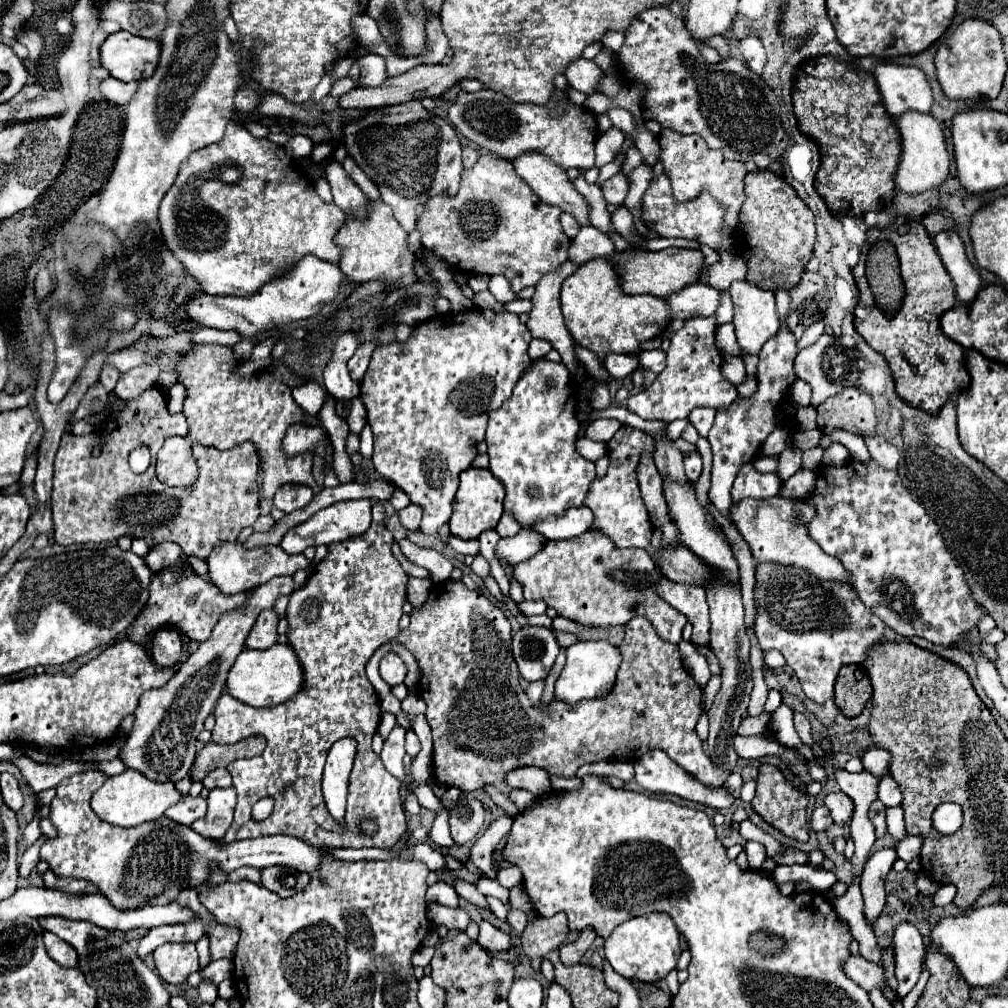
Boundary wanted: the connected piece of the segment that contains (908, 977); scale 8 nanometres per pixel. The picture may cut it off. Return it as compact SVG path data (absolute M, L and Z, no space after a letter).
M901 921L893 931L893 953L895 953L895 977L897 977L897 1001L901 1001L917 983L925 945L917 927L909 921Z

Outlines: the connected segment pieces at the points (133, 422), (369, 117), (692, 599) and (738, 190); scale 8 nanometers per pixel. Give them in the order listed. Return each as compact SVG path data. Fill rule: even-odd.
M153 387L147 389L137 401L127 403L127 407L113 417L113 427L101 435L103 453L101 457L93 457L91 449L97 445L97 431L75 437L65 433L61 439L61 447L55 457L55 477L53 477L53 491L51 491L51 511L53 511L53 525L57 545L73 545L73 543L97 543L97 541L117 541L123 535L141 537L149 547L161 541L177 543L185 555L197 555L199 559L207 559L213 551L213 545L221 541L235 541L241 529L251 527L259 517L259 461L257 449L253 443L243 443L239 447L219 451L213 447L197 444L193 447L193 455L199 463L199 481L191 489L175 489L163 485L155 475L155 457L167 437L187 435L189 425L185 415L171 415L167 411L167 397L161 389ZM137 445L147 445L151 449L151 465L145 473L137 475L131 471L127 457Z
M421 101L405 105L389 105L369 109L345 127L345 147L355 163L377 185L381 201L387 203L395 219L407 229L413 229L415 209L425 199L439 193L457 193L461 165L461 143L449 121L427 111Z
M661 579L657 583L657 593L691 621L693 625L691 643L707 647L711 621L709 621L709 605L705 599L705 589L701 585L673 583L669 579Z
M661 129L657 139L661 145L661 157L659 159L663 161L665 171L671 177L673 195L677 197L677 201L693 199L697 193L701 193L701 189L709 189L713 193L713 197L717 197L717 201L721 201L727 207L725 225L727 225L727 231L733 233L737 229L737 215L739 215L739 209L741 209L743 199L745 199L743 179L747 175L747 169L743 167L743 163L741 161L729 161L723 157L721 151L709 149L701 135L681 135L681 133L671 131L671 129Z

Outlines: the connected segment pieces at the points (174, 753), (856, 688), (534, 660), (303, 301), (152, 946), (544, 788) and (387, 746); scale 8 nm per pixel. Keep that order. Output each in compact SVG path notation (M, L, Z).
M273 577L265 585L253 589L247 599L247 605L221 617L211 637L199 645L197 653L189 655L189 659L181 663L179 671L171 677L169 683L159 689L145 691L141 695L139 705L135 709L133 729L123 747L119 749L119 759L125 763L127 769L135 769L147 779L159 783L177 783L185 777L195 759L195 743L197 735L203 729L203 721L215 709L221 689L225 687L229 667L241 653L249 629L253 627L257 615L263 609L271 609L279 595L289 595L291 591L291 577Z
M863 665L841 667L835 683L835 705L845 717L857 717L873 697L873 687Z
M525 627L513 635L513 657L527 681L545 681L557 655L559 645L551 629Z
M309 255L303 257L293 269L277 279L273 279L257 297L213 297L207 293L197 295L195 299L189 299L185 303L185 317L193 323L199 323L203 327L211 329L235 329L241 333L240 342L233 347L233 352L238 361L245 362L251 357L253 344L252 339L267 329L285 325L285 323L295 323L301 319L315 317L323 305L331 303L341 287L341 269L339 265L317 261L317 257Z
M163 925L157 929L151 929L141 941L139 941L139 957L145 959L151 951L155 951L159 945L169 941L191 941L197 943L201 939L201 925Z
M517 767L505 775L505 785L509 789L527 789L535 797L551 791L549 775L537 767Z
M395 725L395 729L389 733L389 737L384 741L384 748L380 757L385 763L385 769L391 775L395 775L407 789L410 789L413 783L410 781L403 763L403 758L406 755L405 734L406 730L403 727Z

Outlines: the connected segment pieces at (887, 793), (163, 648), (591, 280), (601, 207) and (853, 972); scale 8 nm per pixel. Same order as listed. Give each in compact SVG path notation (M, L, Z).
M885 775L883 779L879 779L877 793L879 793L881 803L885 803L887 807L895 807L901 803L901 789L897 787L897 783L893 781L891 775Z
M159 629L151 637L151 655L159 667L175 665L181 655L181 639L175 629Z
M593 259L565 279L561 311L573 339L581 347L597 353L601 361L609 351L623 355L637 351L643 341L661 335L669 321L669 307L663 299L653 295L625 295L621 291L619 275L609 259Z
M579 171L579 177L573 181L573 185L575 185L575 189L587 199L591 225L597 227L599 231L611 235L613 223L611 223L611 217L609 217L609 213L607 213L607 201L605 201L605 197L603 197L603 191L599 189L599 185L587 183L583 175L585 175L585 171Z
M849 955L843 963L843 971L863 989L871 991L873 988L883 990L885 970L882 965L871 963L861 955Z

